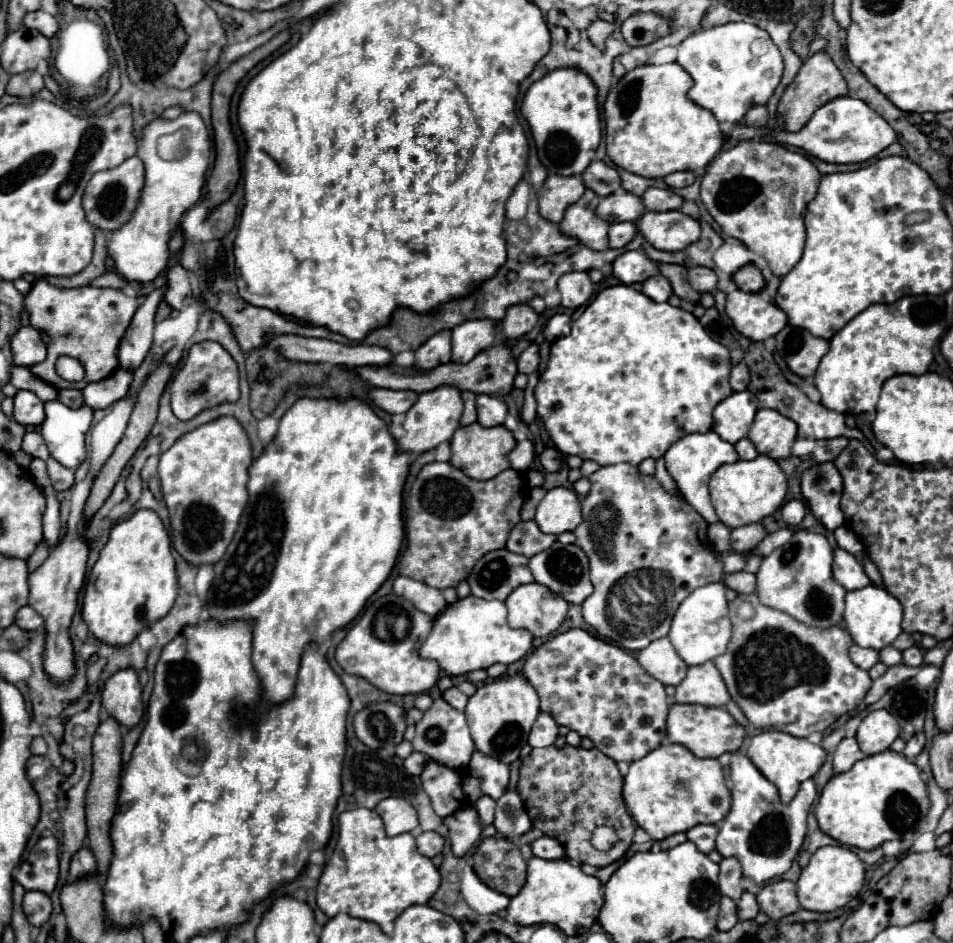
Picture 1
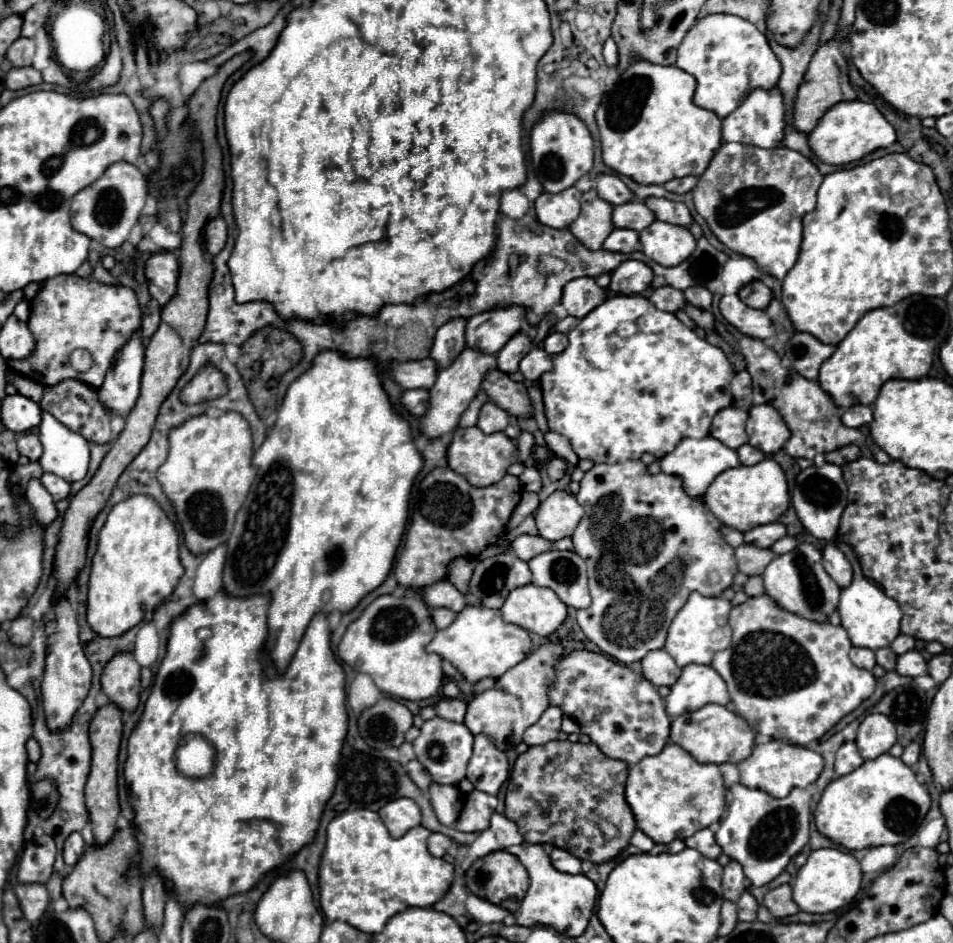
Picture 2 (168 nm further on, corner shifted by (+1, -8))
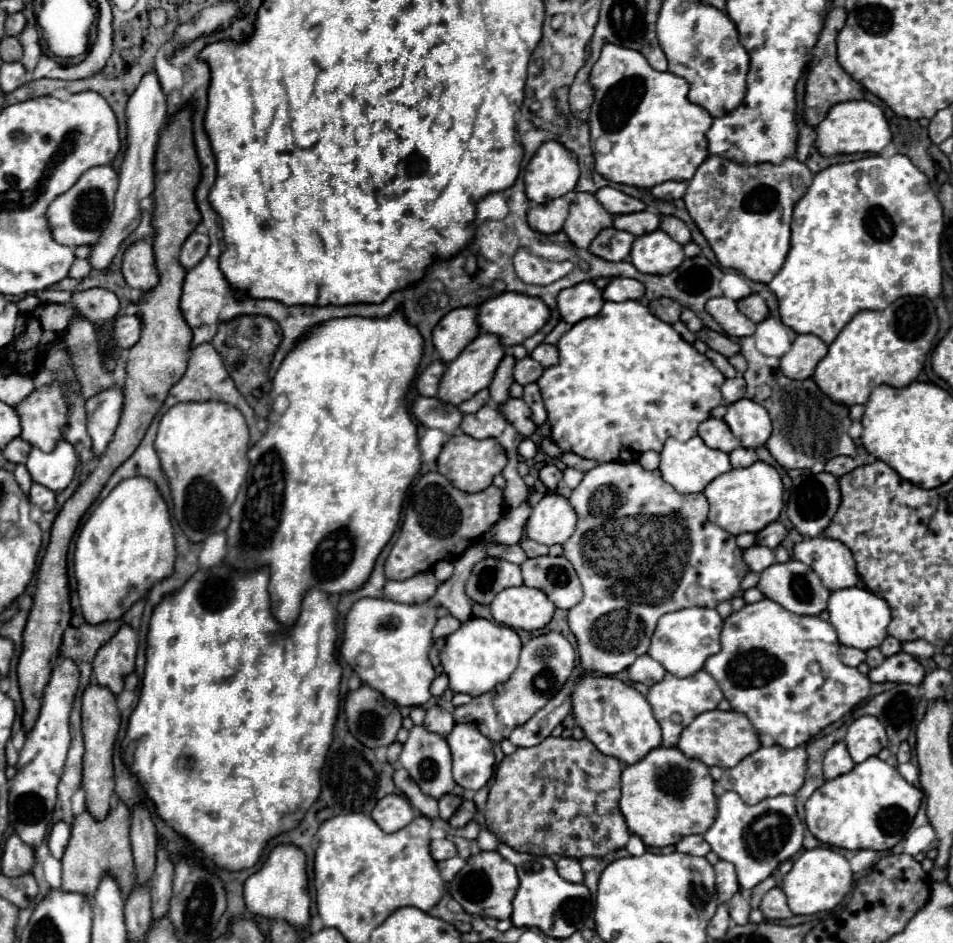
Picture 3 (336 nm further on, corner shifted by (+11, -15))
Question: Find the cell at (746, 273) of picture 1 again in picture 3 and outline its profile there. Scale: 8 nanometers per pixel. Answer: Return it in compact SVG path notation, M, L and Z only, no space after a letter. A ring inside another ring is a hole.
M749 294L749 296L741 298L741 300L737 302L737 306L739 306L741 314L745 314L745 316L747 316L749 320L753 320L753 322L761 322L761 320L765 320L767 314L769 314L767 304L765 304L765 300L763 300L759 294Z

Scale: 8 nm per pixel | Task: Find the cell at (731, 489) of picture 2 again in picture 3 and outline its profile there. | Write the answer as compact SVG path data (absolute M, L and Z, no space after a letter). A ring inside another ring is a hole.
M755 462L749 468L729 470L721 474L719 478L707 484L703 494L709 502L709 520L733 536L745 532L757 534L767 524L775 522L783 508L781 476L773 466L765 462Z

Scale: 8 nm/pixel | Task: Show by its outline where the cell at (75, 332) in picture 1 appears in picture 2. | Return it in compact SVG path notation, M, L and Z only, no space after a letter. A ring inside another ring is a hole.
M59 275L59 277L45 281L41 285L41 291L37 293L33 301L29 301L29 305L31 305L31 315L29 315L27 325L35 337L35 349L27 359L19 359L19 361L11 359L7 361L7 365L19 375L33 379L41 385L55 385L55 381L63 381L63 377L79 377L79 381L87 381L87 385L97 389L103 383L105 373L111 367L117 351L133 337L133 333L139 331L139 325L141 325L141 307L137 303L133 289L123 287L123 285L105 285L105 283L83 279L77 275ZM73 349L85 349L91 353L93 365L89 371L77 373L71 367L69 355Z

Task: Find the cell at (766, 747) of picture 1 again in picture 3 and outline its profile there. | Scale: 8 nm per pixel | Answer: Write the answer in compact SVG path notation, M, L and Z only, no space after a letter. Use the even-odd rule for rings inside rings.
M761 746L759 750L755 750L747 758L743 758L735 768L725 770L719 784L725 790L737 792L741 796L741 800L745 800L745 804L757 804L757 802L771 798L771 796L795 794L803 786L805 772L807 772L805 748L799 746L799 748L793 748L793 750L785 750L781 746L769 746L769 748Z

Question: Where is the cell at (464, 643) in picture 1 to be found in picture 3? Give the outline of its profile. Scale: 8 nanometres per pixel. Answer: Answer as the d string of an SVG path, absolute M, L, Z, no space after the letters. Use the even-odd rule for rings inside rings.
M469 618L457 632L445 638L445 646L439 652L445 674L449 676L449 688L453 692L465 692L471 696L493 690L499 682L505 682L517 668L521 652L521 638L509 626L495 624L485 618Z

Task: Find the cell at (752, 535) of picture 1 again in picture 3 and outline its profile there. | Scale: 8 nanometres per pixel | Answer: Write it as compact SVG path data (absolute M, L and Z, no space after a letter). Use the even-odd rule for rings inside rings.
M773 522L769 526L765 526L759 534L757 534L757 544L765 546L765 548L777 548L781 544L781 540L785 538L787 530L783 528L781 522Z

